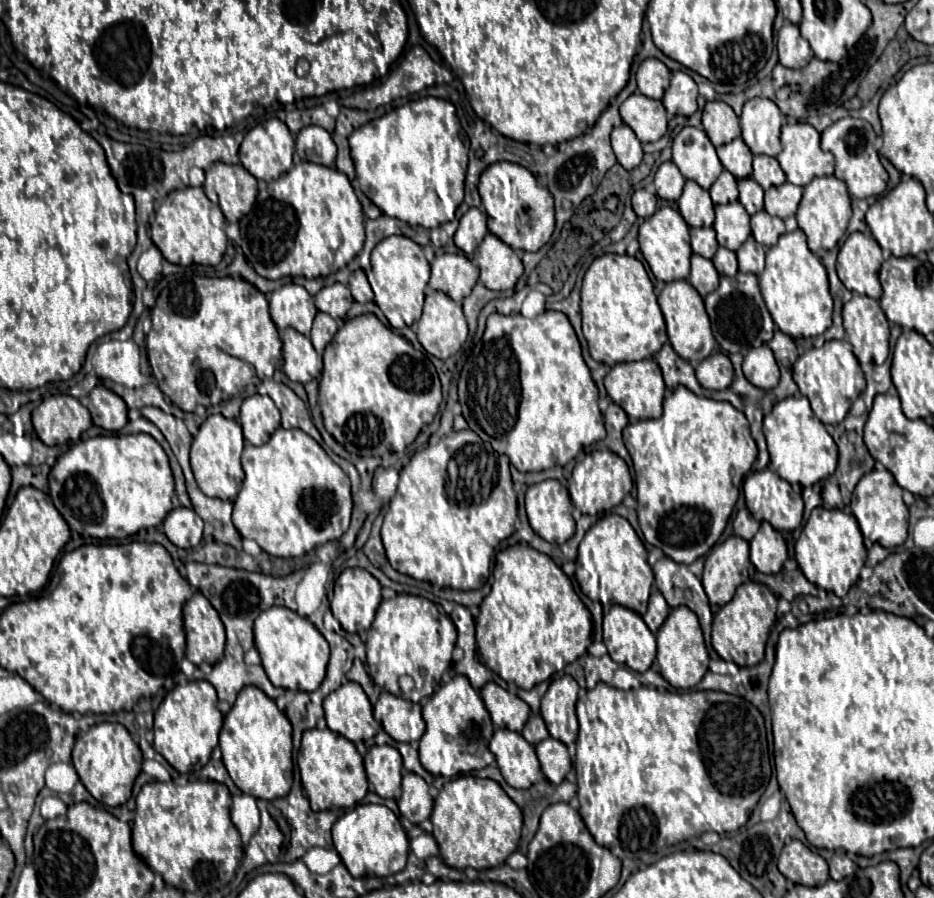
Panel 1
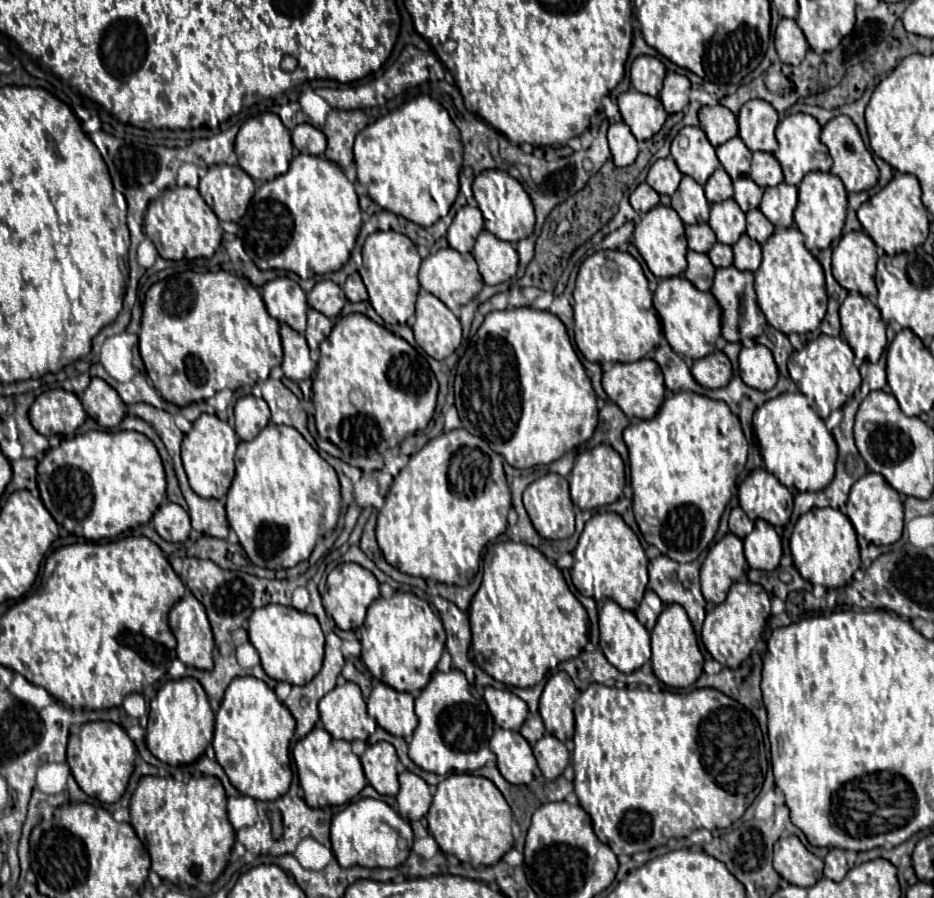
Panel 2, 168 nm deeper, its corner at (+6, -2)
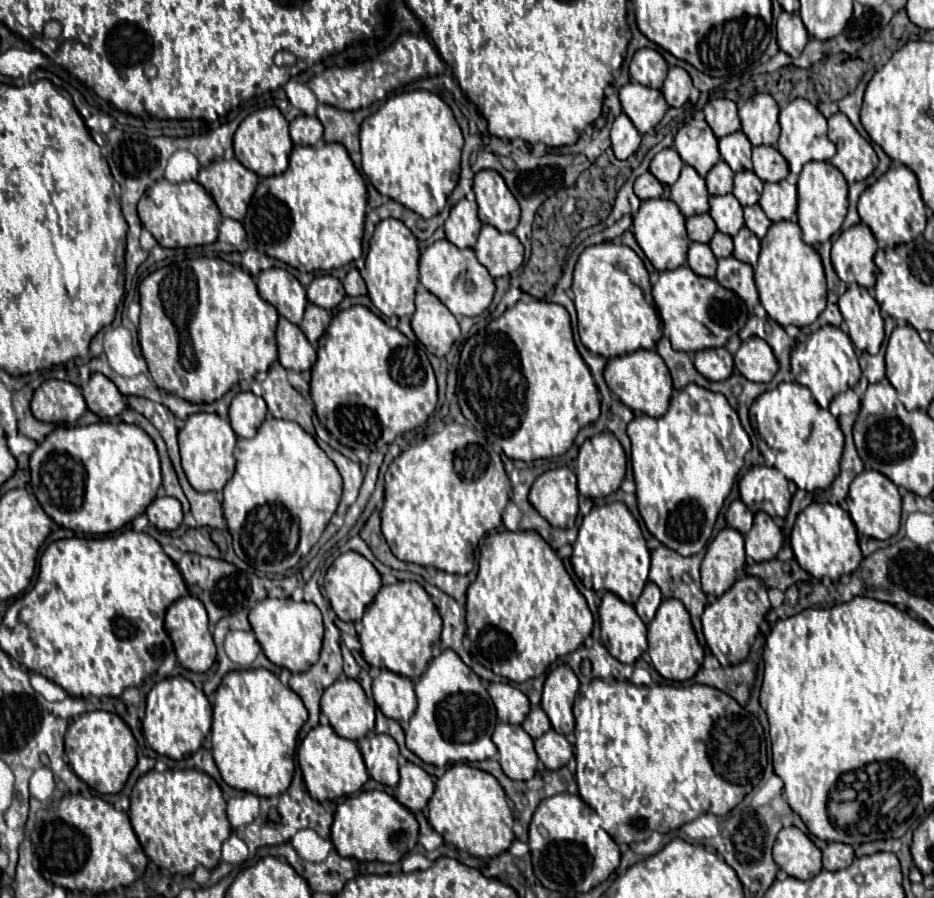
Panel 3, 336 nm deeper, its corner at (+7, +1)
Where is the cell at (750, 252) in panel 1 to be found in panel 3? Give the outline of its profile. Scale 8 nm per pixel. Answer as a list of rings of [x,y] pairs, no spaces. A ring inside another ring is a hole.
[[[741,227],[741,231],[733,237],[733,243],[735,243],[733,257],[737,257],[743,263],[749,263],[749,265],[757,263],[757,257],[759,257],[759,239],[747,227]]]

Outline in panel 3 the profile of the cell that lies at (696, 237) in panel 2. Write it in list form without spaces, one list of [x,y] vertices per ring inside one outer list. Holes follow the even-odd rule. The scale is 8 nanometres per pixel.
[[[693,215],[687,219],[687,235],[691,241],[697,241],[697,243],[709,243],[711,237],[715,235],[717,227],[711,219],[711,215]]]

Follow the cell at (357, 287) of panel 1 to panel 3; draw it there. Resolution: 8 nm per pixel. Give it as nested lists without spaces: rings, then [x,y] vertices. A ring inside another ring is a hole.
[[[355,267],[349,269],[347,277],[343,279],[343,287],[345,287],[345,293],[347,295],[367,295],[365,281],[361,279],[361,275],[359,275],[359,271]]]

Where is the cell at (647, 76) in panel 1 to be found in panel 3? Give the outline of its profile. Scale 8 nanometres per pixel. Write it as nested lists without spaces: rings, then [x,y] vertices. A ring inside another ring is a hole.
[[[639,49],[631,59],[629,73],[633,81],[651,89],[661,89],[667,75],[667,63],[655,49]]]

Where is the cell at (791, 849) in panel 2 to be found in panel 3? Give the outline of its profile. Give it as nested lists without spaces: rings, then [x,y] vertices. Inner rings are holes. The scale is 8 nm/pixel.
[[[785,827],[779,831],[773,859],[787,875],[801,881],[807,881],[821,871],[821,851],[797,827]]]

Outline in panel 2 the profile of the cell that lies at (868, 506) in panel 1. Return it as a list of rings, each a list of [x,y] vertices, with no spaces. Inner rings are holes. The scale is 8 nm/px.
[[[868,472],[862,476],[854,488],[850,490],[848,504],[846,504],[846,514],[856,528],[858,536],[864,536],[872,544],[894,544],[902,536],[902,518],[904,518],[904,508],[900,494],[876,472]]]

